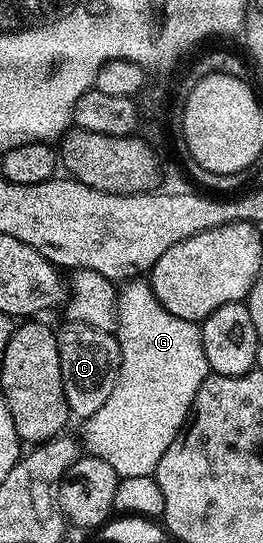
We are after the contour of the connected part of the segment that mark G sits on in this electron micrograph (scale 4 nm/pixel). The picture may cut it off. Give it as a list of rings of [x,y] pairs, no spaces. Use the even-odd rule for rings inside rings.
[[[144,278],[129,279],[119,289],[114,335],[120,343],[118,378],[114,382],[114,390],[110,390],[110,398],[106,398],[102,406],[98,406],[93,416],[83,421],[83,451],[89,456],[102,458],[102,462],[110,462],[117,477],[150,476],[155,473],[158,462],[162,462],[162,454],[170,450],[170,442],[174,442],[174,438],[189,423],[194,398],[204,379],[210,375],[206,350],[202,346],[199,327],[191,320],[183,320],[170,314],[170,310],[166,310],[166,306],[158,302],[151,283]]]

